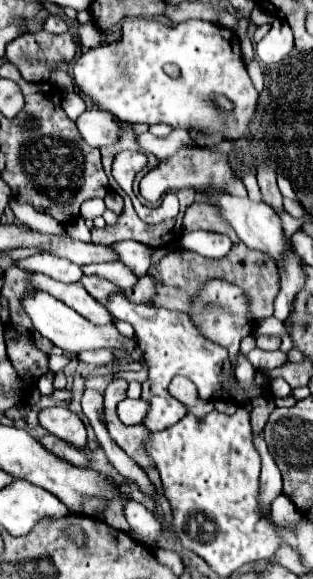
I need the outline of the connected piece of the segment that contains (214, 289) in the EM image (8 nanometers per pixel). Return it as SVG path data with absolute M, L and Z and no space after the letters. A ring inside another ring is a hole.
M224 280L208 282L208 286L204 286L194 300L192 322L200 328L200 332L206 338L210 338L214 342L220 342L228 350L230 364L232 364L232 380L236 382L234 368L236 368L236 360L238 360L238 354L240 354L240 340L244 336L252 334L252 326L254 326L254 322L248 318L248 302L246 302L244 292L240 288L236 288L234 284L228 284ZM202 306L206 306L206 308L202 308Z

